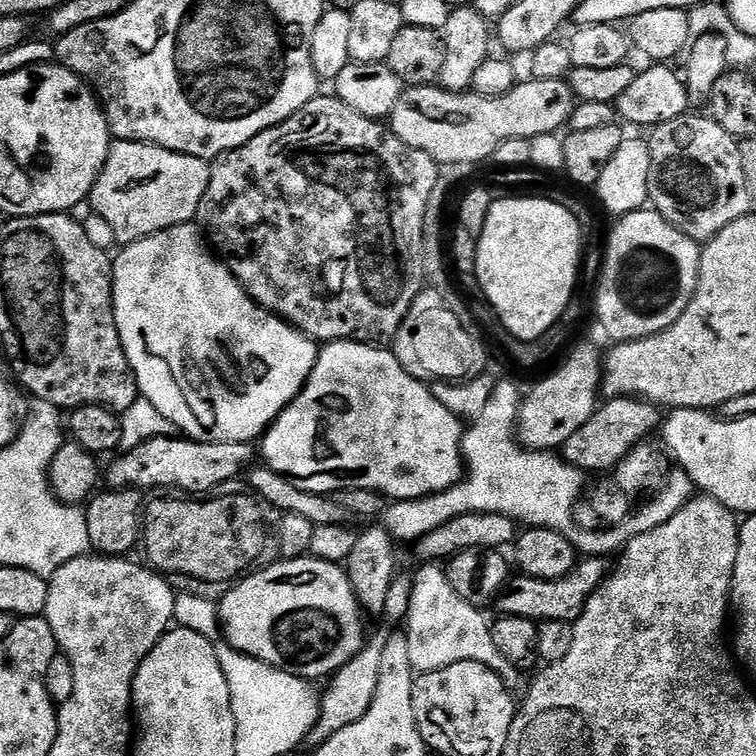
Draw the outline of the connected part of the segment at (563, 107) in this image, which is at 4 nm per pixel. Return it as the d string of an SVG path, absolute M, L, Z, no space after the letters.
M531 78L526 82L517 83L506 94L486 98L478 96L475 92L448 92L439 86L425 86L422 88L408 88L401 91L398 102L392 110L390 123L392 132L405 144L405 149L417 148L433 156L437 164L480 164L491 161L494 150L502 146L507 140L533 140L547 132L559 133L563 129L576 109L577 99L568 88L564 80L551 80L542 82Z

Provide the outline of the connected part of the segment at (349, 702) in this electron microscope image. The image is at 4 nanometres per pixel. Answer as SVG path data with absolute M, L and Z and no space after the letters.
M380 630L373 637L367 639L366 645L355 656L348 660L333 676L329 679L329 686L321 693L320 712L317 723L313 725L312 730L307 735L305 743L309 749L316 749L329 740L338 730L352 725L366 714L370 708L370 702L373 701L374 691L377 690L378 674L381 670L382 652L386 648L386 642L389 641L389 631Z

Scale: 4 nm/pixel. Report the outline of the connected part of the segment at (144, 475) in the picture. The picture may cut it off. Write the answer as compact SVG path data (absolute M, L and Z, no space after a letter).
M175 435L154 436L142 442L137 448L121 451L115 457L117 460L106 468L107 487L112 490L160 488L156 490L179 490L184 494L208 494L224 486L219 486L219 484L234 479L239 474L240 467L242 467L242 472L245 467L244 452L246 448L243 444L200 444L197 440L177 438Z

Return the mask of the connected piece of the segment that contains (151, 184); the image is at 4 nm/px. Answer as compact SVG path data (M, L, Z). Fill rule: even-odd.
M116 140L109 147L104 169L90 193L90 205L108 223L117 245L127 246L147 236L158 234L167 228L196 220L200 200L206 194L212 169L209 161L187 156L181 152L171 152L159 148L157 144L142 144L139 140Z

